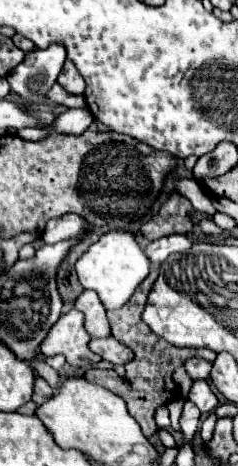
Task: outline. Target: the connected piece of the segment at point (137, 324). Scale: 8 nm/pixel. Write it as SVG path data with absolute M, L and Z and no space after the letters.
M153 267L151 273L145 277L145 283L141 283L141 287L137 287L137 291L133 293L135 299L129 299L123 307L115 309L115 311L107 311L107 319L109 319L109 325L111 325L111 337L115 337L117 341L125 343L131 347L131 351L135 353L135 359L131 359L129 363L125 363L125 371L127 371L127 379L131 381L131 385L125 385L121 381L121 377L111 371L111 369L89 369L85 371L83 379L85 381L91 381L95 385L101 385L105 389L109 389L111 393L119 395L125 403L127 403L127 409L131 413L131 417L141 425L143 429L143 435L145 437L151 437L155 431L157 431L157 425L155 425L155 411L163 405L167 405L173 397L173 393L177 395L179 387L177 383L173 381L173 373L177 367L181 367L187 359L191 357L201 357L205 361L213 361L217 353L209 351L209 349L189 349L189 347L169 347L169 343L163 343L163 339L157 339L153 335L153 331L141 321L141 311L145 307L145 301L147 301L147 293L151 289L151 285L155 283L159 275L159 269Z

